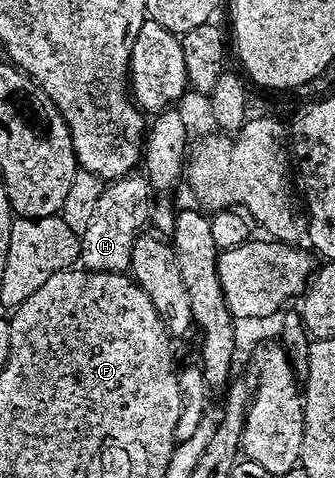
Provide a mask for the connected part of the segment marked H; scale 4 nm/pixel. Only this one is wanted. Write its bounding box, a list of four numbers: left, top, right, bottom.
[80,173,151,272]

